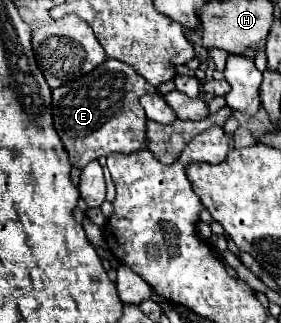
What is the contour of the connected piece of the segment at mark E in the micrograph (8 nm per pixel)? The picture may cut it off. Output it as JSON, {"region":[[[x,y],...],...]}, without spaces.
{"region":[[[107,58],[103,64],[99,64],[93,72],[87,76],[81,76],[65,86],[59,86],[53,90],[53,126],[63,142],[63,148],[69,154],[69,162],[75,168],[85,168],[91,160],[97,160],[101,156],[109,156],[113,152],[131,154],[145,146],[145,124],[147,116],[143,106],[139,104],[139,98],[143,94],[157,94],[155,86],[147,84],[137,72],[133,72],[131,66]]]}

